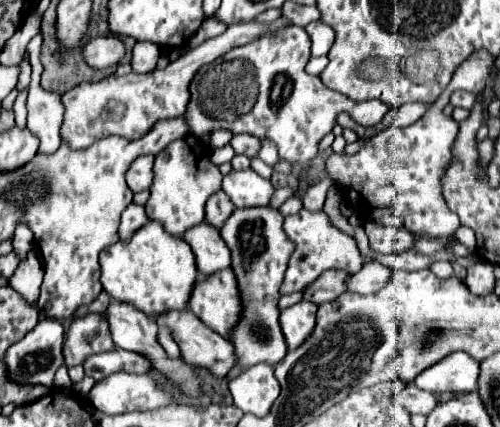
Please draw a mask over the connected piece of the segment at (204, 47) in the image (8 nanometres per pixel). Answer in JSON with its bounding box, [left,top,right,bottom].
[62,18,290,150]

